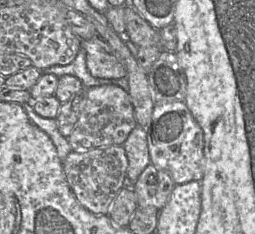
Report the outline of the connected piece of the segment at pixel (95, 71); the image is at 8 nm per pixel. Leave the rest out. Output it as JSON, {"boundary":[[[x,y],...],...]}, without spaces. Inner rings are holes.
{"boundary":[[[99,36],[81,41],[81,48],[86,53],[87,69],[94,77],[109,79],[126,77],[125,65]]]}

